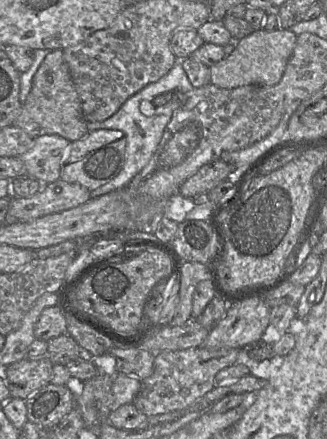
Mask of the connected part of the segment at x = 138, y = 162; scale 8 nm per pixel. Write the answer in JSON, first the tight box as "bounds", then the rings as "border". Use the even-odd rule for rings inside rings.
{"bounds":[88,61,194,198],"border":[[[177,61],[166,75],[129,97],[114,115],[104,121],[88,122],[89,131],[116,129],[123,131],[127,138],[126,161],[122,171],[110,182],[91,191],[92,198],[123,189],[130,184],[133,178],[148,164],[156,151],[173,111],[182,105],[175,93],[187,94],[193,89],[194,87],[190,83],[181,61]],[[167,93],[173,93],[170,100],[164,104],[156,105],[156,98]]]}

